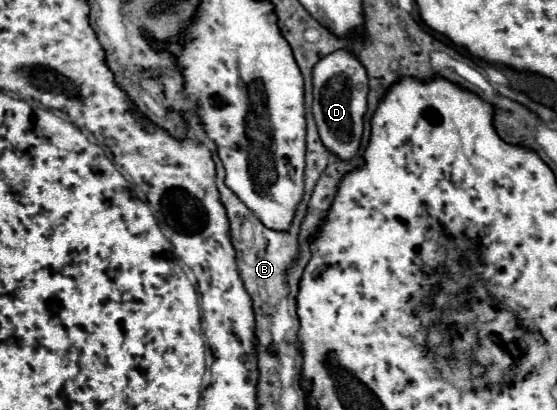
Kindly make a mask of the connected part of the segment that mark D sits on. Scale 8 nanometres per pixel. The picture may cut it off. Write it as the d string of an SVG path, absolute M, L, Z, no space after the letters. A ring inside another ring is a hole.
M336 50L328 54L314 68L314 104L312 114L318 126L318 134L326 150L330 150L340 160L352 160L362 142L364 134L364 114L368 110L368 76L364 66L344 50Z

